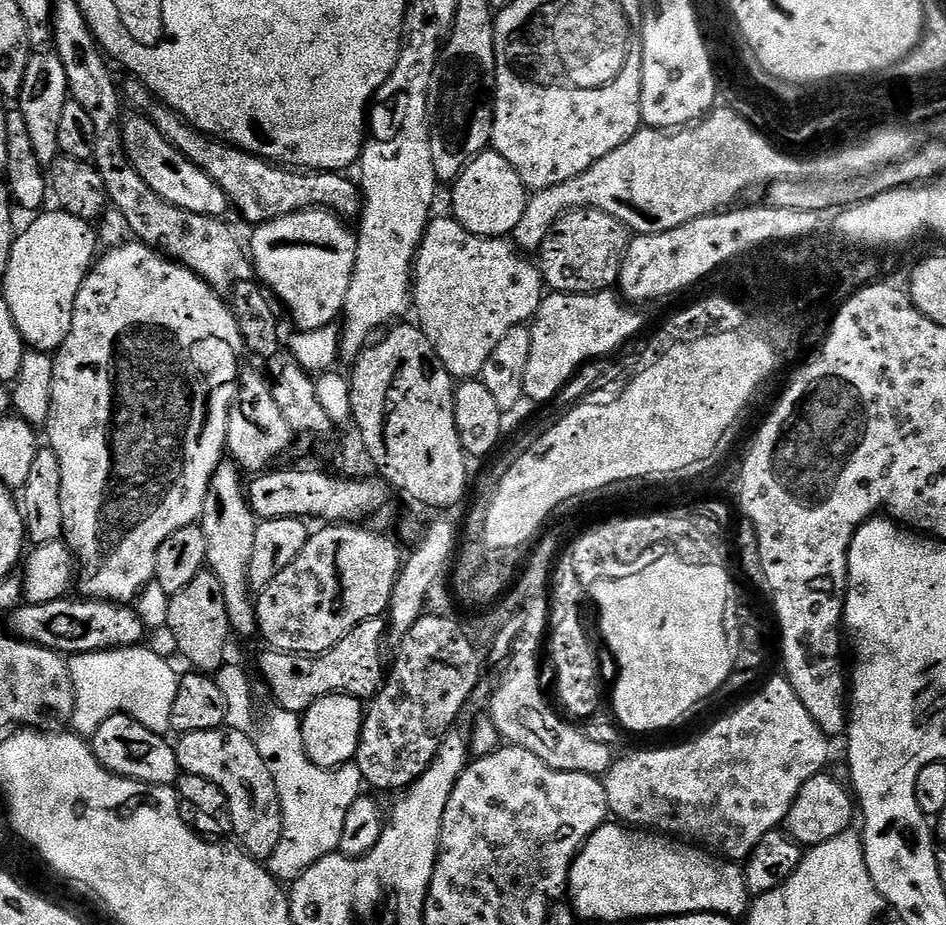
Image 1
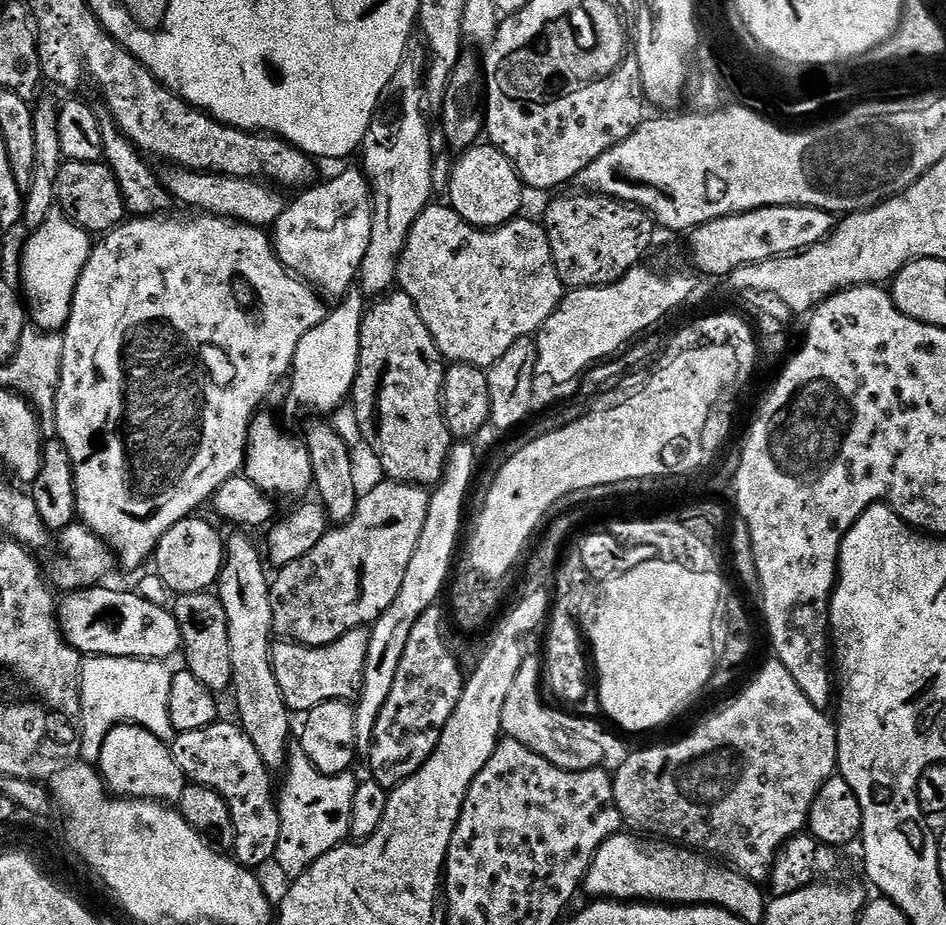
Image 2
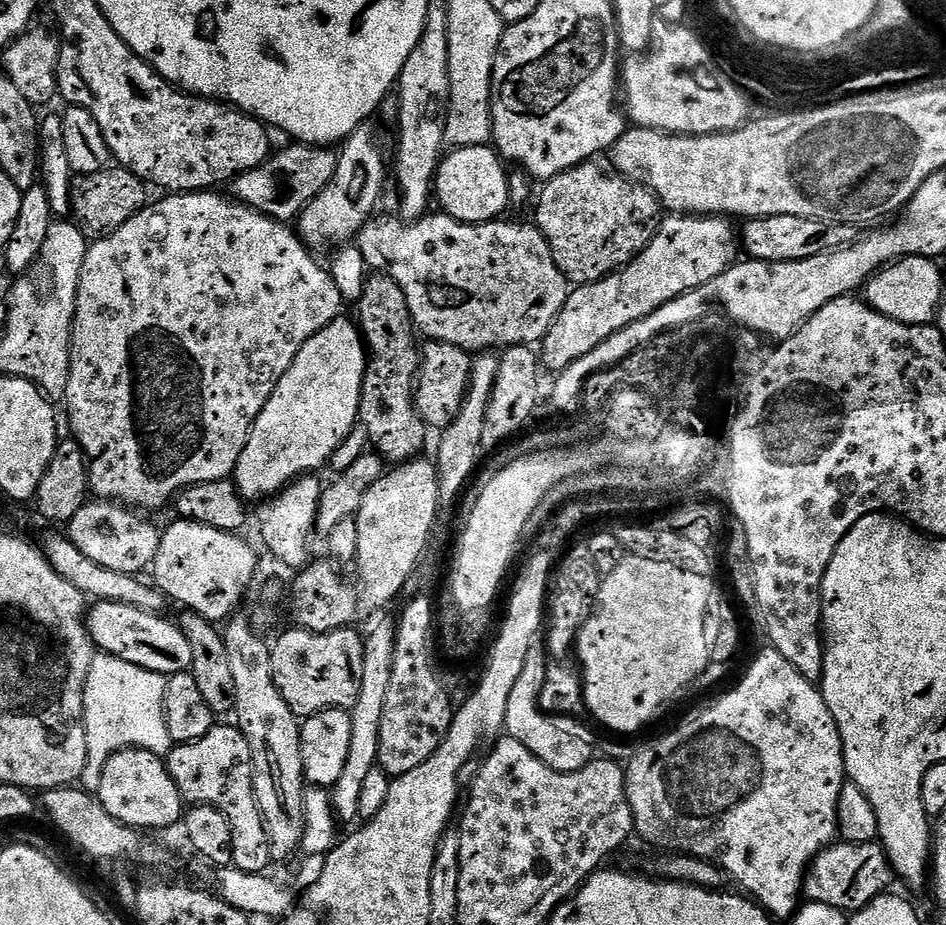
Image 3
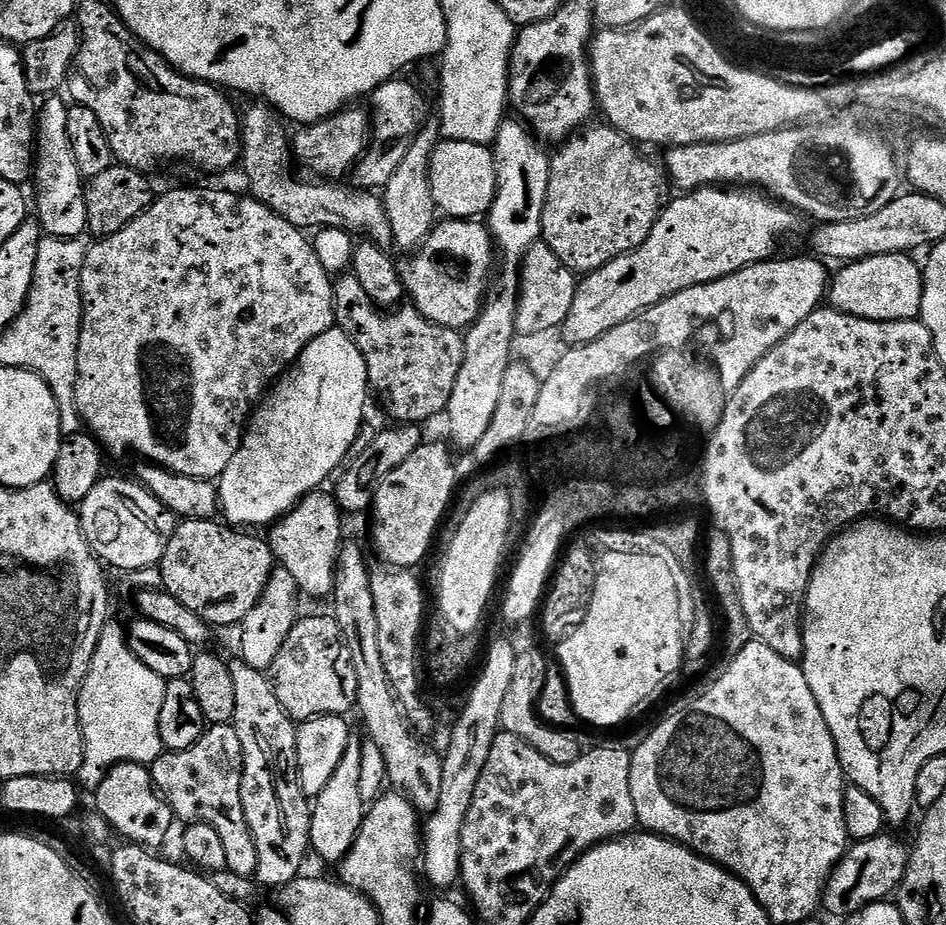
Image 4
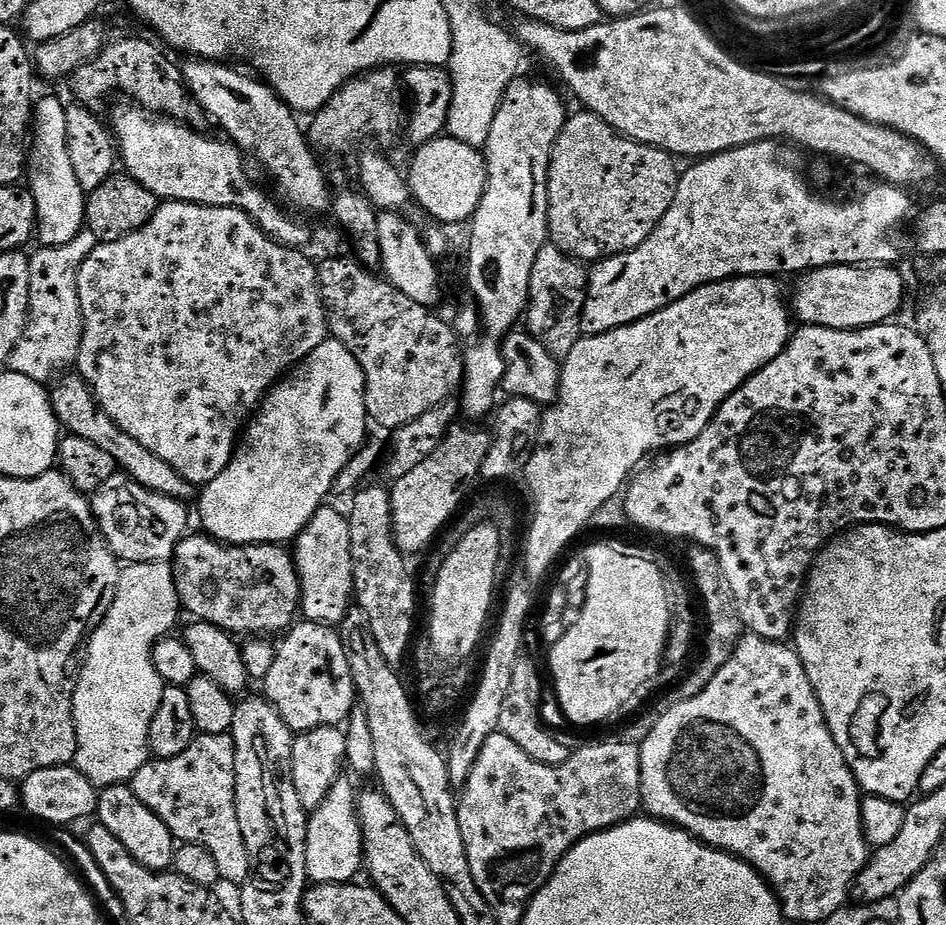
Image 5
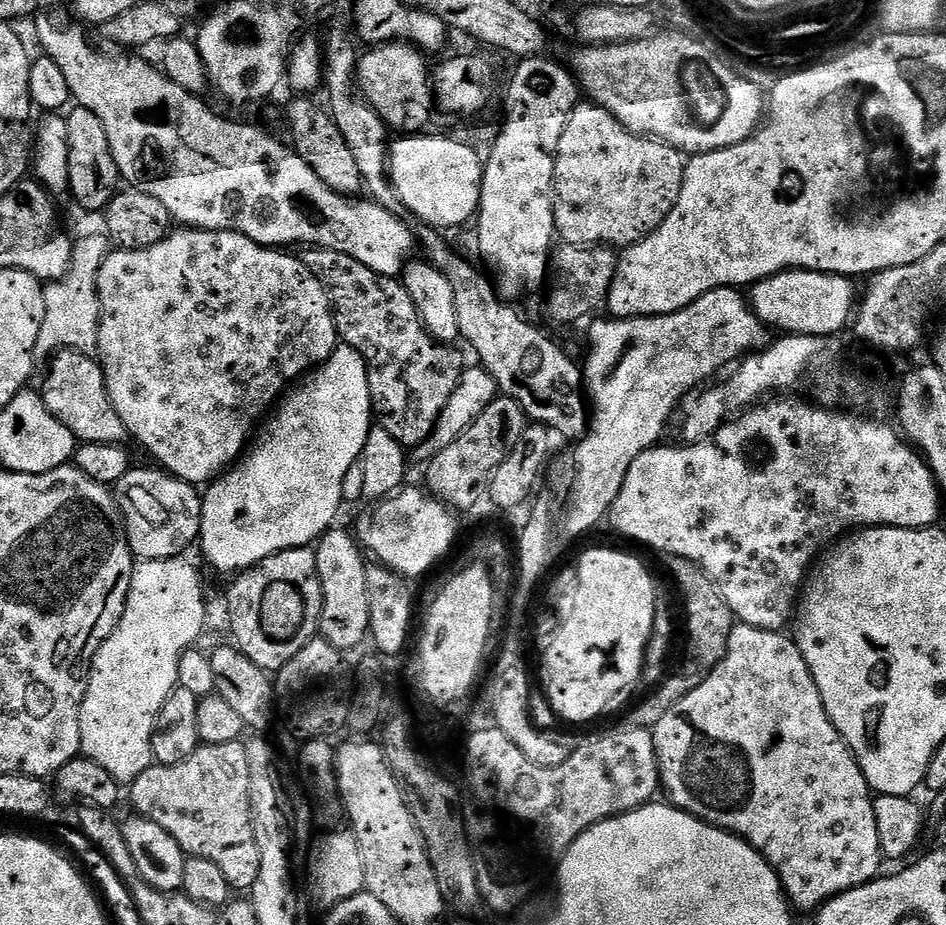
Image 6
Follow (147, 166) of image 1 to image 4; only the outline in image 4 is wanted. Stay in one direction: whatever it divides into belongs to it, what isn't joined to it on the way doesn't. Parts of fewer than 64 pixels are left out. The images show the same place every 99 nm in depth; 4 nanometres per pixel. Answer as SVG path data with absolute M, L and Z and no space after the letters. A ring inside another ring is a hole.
M349 106L343 112L328 117L327 120L309 124L297 131L300 133L291 141L292 151L295 159L299 163L301 160L313 172L309 172L313 177L324 182L343 181L345 179L343 176L353 175L356 165L368 151L374 129L372 118L367 111L363 112L356 107L360 106Z

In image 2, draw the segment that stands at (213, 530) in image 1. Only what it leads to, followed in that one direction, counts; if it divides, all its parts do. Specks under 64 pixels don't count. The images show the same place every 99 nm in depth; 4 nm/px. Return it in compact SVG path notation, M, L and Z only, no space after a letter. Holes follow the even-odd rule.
M236 534L240 536L227 537L224 540L224 565L220 571L220 578L218 581L218 595L222 602L222 610L226 610L226 630L230 634L230 666L232 667L232 686L230 689L231 695L236 697L236 714L238 717L238 723L243 728L244 733L250 738L250 742L254 742L254 746L258 750L258 754L262 754L262 762L270 770L280 770L285 767L288 759L288 753L290 751L290 745L288 745L288 735L292 732L292 720L286 702L282 698L282 690L278 690L278 680L274 678L274 670L272 669L272 646L274 643L274 633L272 631L272 611L270 610L270 590L272 585L270 583L270 572L266 567L265 557L247 540L247 535Z

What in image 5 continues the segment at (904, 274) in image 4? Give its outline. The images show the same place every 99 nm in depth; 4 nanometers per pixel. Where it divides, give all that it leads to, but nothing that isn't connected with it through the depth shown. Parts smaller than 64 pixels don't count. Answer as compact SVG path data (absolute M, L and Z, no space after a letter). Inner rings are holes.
M832 264L828 268L813 268L799 277L796 297L790 300L791 311L801 325L813 324L836 330L869 328L891 321L895 317L892 315L904 304L904 276L898 269L891 264Z

